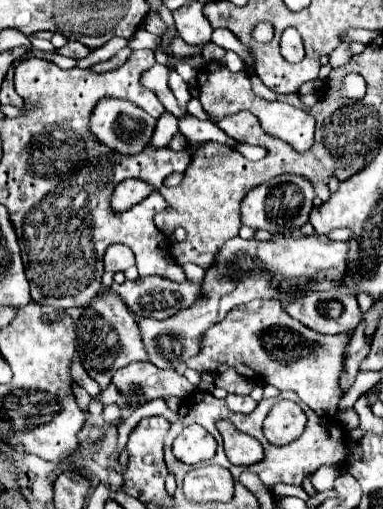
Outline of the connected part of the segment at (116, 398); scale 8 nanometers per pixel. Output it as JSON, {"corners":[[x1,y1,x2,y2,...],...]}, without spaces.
{"corners":[[112,383,106,387,106,391,102,391,98,397,98,401,102,401,104,405,110,405,110,403,116,403,120,407,126,407,126,399,122,399,122,395,118,395,118,389,112,387]]}

